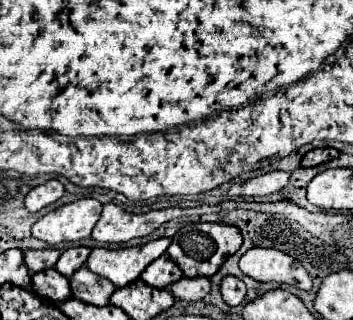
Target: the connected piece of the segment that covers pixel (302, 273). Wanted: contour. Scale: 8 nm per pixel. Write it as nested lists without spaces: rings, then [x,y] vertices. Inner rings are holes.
[[[250,248],[240,258],[240,270],[258,282],[278,282],[310,290],[312,280],[300,262],[272,248]]]

